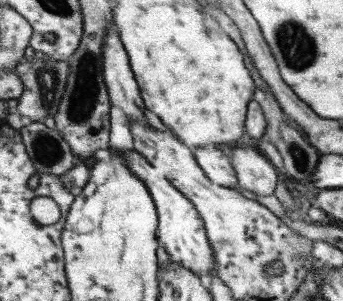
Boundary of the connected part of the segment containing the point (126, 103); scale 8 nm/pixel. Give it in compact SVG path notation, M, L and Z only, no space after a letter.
M116 27L109 32L106 36L104 55L105 81L109 87L111 102L113 106L122 108L130 121L148 125L148 120L144 116L145 100L132 70L129 54Z

